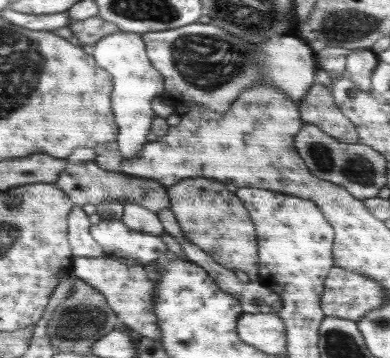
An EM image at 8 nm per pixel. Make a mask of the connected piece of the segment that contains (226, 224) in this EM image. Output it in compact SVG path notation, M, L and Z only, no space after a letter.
M206 177L186 178L167 191L184 238L206 251L220 266L242 270L250 281L259 280L255 226L236 193L228 191L225 183Z

